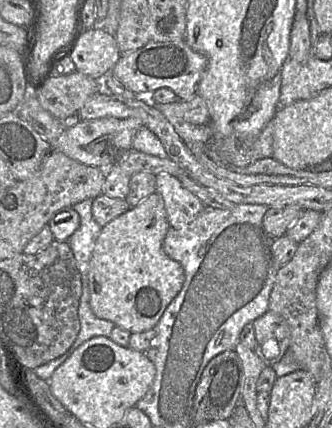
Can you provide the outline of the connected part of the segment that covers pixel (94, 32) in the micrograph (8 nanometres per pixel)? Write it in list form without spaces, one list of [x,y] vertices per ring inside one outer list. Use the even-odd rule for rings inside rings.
[[[97,27],[80,32],[68,53],[76,70],[95,80],[109,74],[121,55],[114,34]]]

